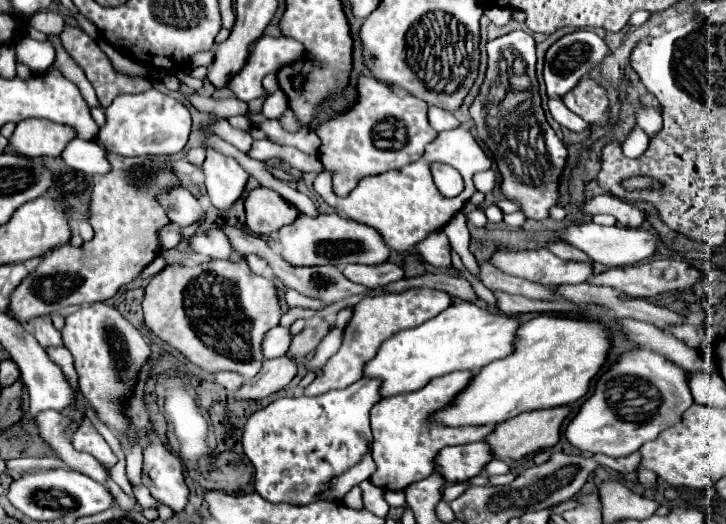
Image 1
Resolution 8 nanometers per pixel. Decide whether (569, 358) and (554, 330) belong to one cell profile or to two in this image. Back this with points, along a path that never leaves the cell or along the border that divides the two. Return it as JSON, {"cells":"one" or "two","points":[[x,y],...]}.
{"cells":"one","points":[[560,343]]}

